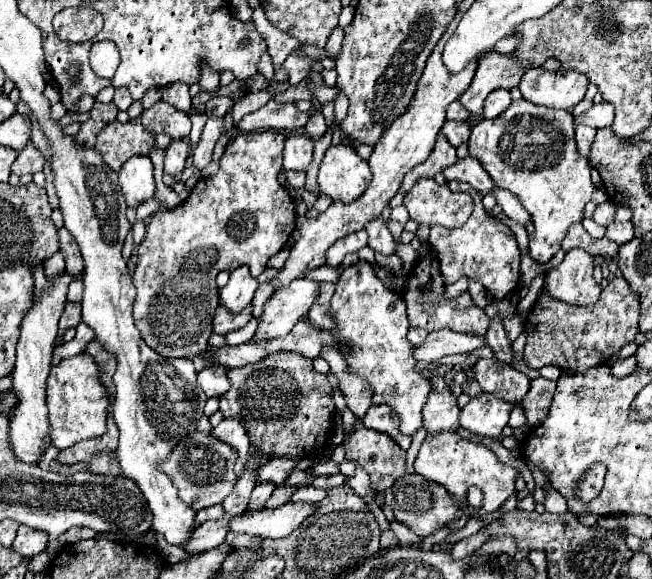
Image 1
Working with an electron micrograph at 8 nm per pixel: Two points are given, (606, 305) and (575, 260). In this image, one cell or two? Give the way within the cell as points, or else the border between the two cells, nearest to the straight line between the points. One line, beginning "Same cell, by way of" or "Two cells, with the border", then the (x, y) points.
Two cells, with the border (545, 288), (558, 301), (579, 306), (594, 304), (600, 298), (602, 289)

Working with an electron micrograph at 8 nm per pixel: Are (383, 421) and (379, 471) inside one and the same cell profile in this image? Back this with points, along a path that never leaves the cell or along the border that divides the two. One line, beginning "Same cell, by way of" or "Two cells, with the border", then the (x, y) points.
Two cells, with the border (361, 421), (368, 429), (375, 429), (380, 433), (386, 433), (404, 451), (407, 451)

